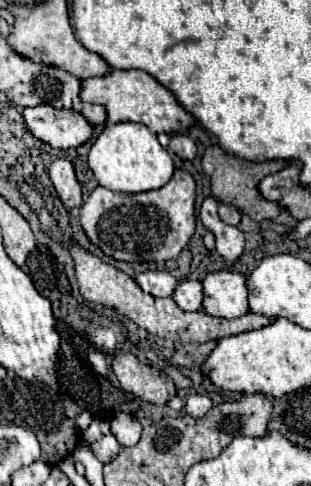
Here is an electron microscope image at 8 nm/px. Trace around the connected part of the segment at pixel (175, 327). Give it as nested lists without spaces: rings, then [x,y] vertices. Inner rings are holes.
[[[77,244],[71,248],[71,256],[75,260],[75,270],[77,270],[77,280],[79,280],[79,290],[81,296],[89,302],[99,302],[105,306],[115,308],[123,316],[131,318],[139,328],[145,328],[147,332],[167,338],[167,340],[179,340],[179,342],[209,342],[209,340],[219,340],[225,336],[235,336],[243,334],[249,330],[263,328],[271,324],[273,320],[269,316],[259,316],[253,312],[247,312],[239,318],[227,320],[227,318],[213,318],[205,312],[183,312],[177,308],[173,298],[155,298],[151,294],[145,294],[133,278],[129,278],[125,272],[105,264],[101,258],[85,252]]]

